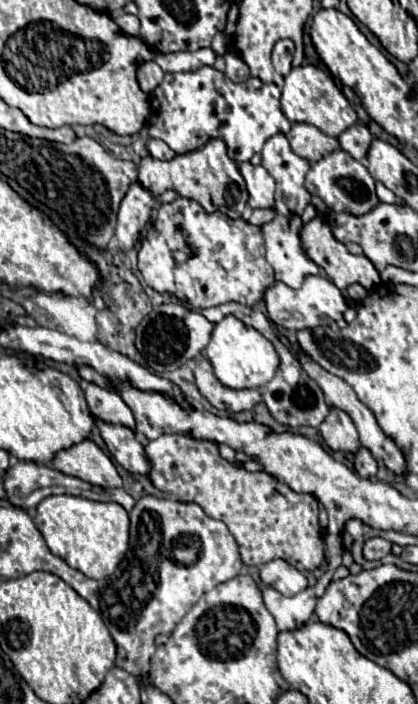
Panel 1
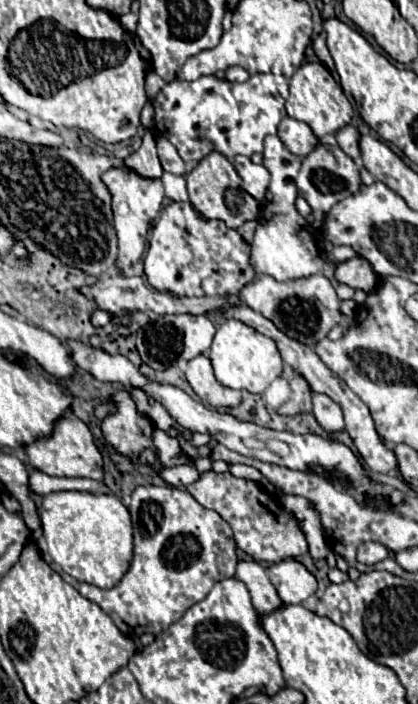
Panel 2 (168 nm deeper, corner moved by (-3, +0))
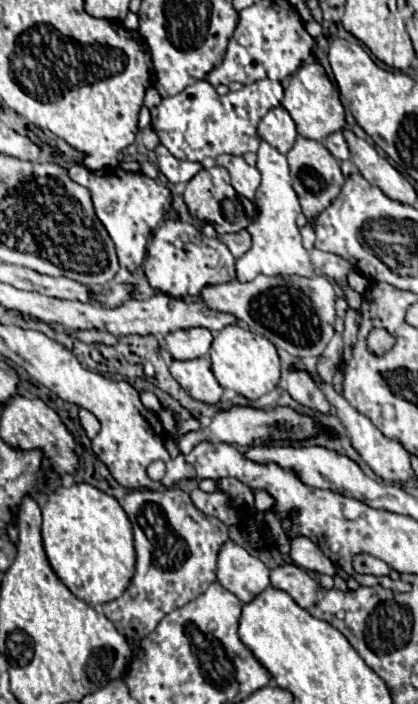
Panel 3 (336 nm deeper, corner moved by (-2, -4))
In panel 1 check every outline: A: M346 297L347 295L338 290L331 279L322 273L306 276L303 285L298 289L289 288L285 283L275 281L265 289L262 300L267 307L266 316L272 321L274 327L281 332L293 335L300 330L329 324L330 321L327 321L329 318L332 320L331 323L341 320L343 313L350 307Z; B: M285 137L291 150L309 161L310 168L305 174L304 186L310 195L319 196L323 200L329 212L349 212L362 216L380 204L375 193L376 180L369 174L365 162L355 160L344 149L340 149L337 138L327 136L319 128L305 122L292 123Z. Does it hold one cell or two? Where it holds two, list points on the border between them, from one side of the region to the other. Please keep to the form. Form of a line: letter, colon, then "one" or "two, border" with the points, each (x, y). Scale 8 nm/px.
A: one
B: two, border (339, 149), (335, 149), (310, 163)

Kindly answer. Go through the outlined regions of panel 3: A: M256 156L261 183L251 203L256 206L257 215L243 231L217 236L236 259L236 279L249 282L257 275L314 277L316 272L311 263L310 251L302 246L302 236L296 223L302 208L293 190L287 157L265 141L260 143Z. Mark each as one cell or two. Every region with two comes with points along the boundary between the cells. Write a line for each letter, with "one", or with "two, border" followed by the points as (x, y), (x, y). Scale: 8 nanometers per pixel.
A: two, border (246, 229), (251, 236), (250, 248), (236, 259)

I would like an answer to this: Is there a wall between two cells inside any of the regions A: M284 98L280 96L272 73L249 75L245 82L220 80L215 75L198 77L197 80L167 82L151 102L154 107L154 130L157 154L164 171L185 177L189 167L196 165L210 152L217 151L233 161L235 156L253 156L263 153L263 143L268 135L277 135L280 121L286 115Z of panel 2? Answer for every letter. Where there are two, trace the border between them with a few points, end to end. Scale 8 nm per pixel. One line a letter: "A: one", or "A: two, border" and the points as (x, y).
A: two, border (156, 136), (165, 137), (188, 167)

